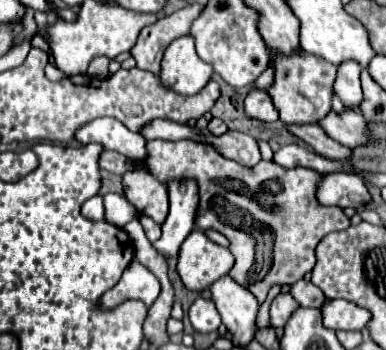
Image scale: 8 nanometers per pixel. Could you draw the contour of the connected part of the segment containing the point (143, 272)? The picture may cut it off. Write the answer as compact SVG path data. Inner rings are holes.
M132 260L128 270L124 270L120 282L103 294L100 304L103 309L110 310L127 299L141 300L150 307L160 294L160 282L150 274L146 266Z

